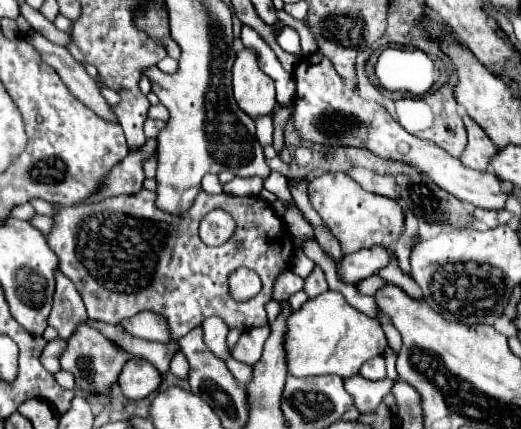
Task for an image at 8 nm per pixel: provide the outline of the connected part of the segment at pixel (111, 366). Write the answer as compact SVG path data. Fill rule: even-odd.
M80 324L78 330L68 338L68 346L60 358L62 370L68 370L76 378L76 386L80 386L82 396L96 396L96 394L110 394L112 388L118 384L120 370L132 358L132 354L116 350L114 342L102 336L96 328L88 324Z

